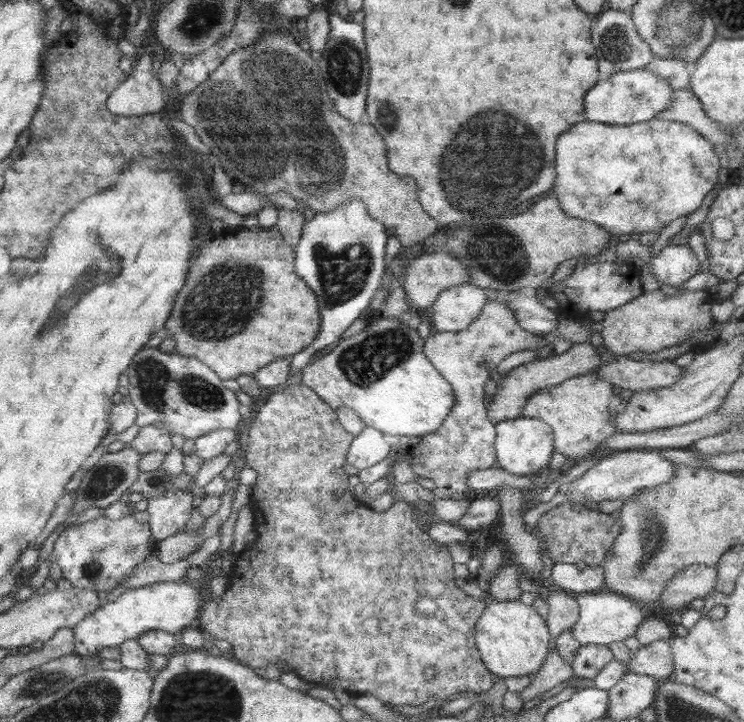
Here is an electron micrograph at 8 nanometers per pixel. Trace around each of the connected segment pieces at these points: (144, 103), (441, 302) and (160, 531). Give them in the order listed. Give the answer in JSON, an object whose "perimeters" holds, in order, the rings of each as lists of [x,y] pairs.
{"perimeters":[[[[142,50],[137,64],[127,80],[110,93],[107,107],[112,114],[137,117],[141,114],[161,114],[169,101],[157,72],[151,65],[149,51]]],[[[472,282],[442,290],[429,310],[432,327],[445,333],[466,329],[478,318],[487,298],[484,291]]],[[[166,490],[157,498],[148,499],[151,536],[160,542],[183,530],[192,511],[192,495],[183,490]]]]}

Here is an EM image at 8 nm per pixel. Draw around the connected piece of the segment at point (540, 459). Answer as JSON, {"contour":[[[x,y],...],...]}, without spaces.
{"contour":[[[518,417],[495,424],[496,460],[500,468],[515,475],[536,474],[550,464],[554,448],[554,432],[537,418]]]}

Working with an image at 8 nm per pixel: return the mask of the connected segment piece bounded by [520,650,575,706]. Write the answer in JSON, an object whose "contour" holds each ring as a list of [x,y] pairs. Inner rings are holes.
{"contour":[[[552,650],[548,653],[546,662],[540,665],[538,672],[530,676],[528,687],[520,691],[520,700],[526,706],[531,705],[537,701],[539,695],[561,682],[575,682],[574,672],[570,663],[557,650]]]}

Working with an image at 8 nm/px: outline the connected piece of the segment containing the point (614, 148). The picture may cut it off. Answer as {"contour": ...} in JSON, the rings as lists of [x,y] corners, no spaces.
{"contour":[[[654,117],[652,120],[633,125],[607,125],[602,124],[602,122],[586,120],[572,126],[568,132],[564,132],[558,138],[558,144],[556,144],[556,180],[554,180],[552,191],[556,194],[559,206],[566,216],[595,222],[610,234],[621,235],[660,230],[676,217],[690,215],[694,212],[700,207],[702,200],[706,198],[714,185],[720,182],[718,170],[721,165],[713,149],[714,146],[710,145],[710,142],[702,134],[698,134],[698,131],[694,130],[692,126],[682,124],[682,122],[660,120]]]}

